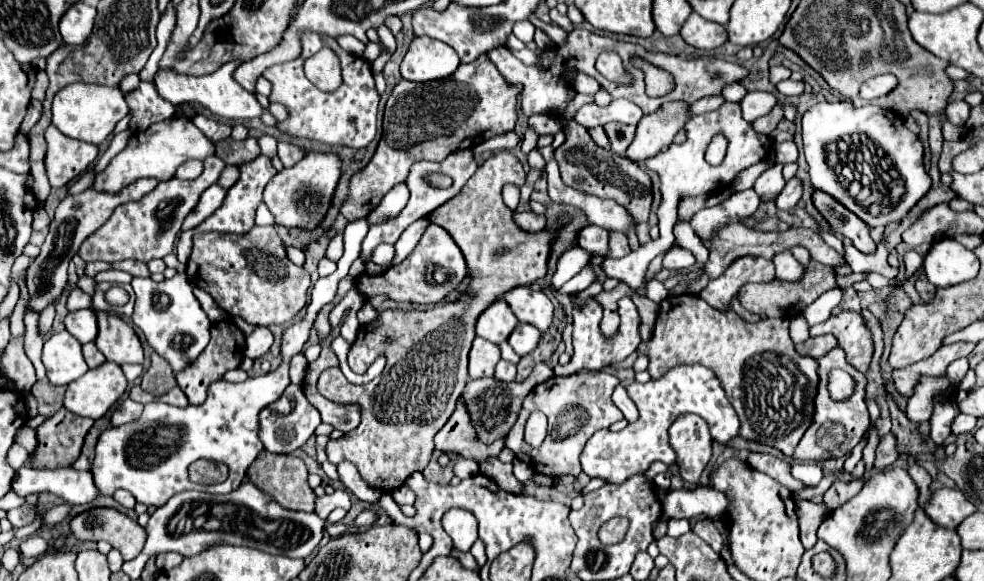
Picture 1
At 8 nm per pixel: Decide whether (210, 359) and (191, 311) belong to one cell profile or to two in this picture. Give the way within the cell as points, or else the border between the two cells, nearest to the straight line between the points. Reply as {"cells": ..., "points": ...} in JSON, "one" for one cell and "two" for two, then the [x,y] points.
{"cells":"two","points":[[176,373],[186,369],[188,365],[191,365],[191,362],[194,362],[199,357],[199,354],[203,353],[210,340],[211,324]]}

